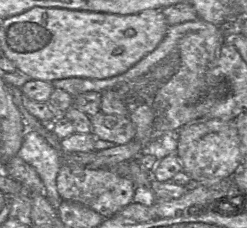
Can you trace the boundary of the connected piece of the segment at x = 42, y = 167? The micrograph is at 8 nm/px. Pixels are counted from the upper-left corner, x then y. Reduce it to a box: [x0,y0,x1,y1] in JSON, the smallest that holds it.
[17,130,63,211]

